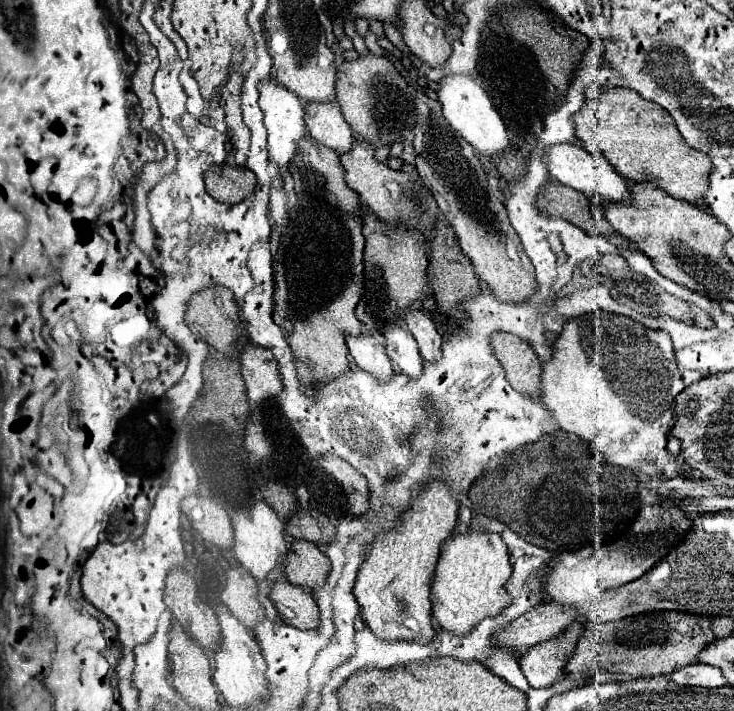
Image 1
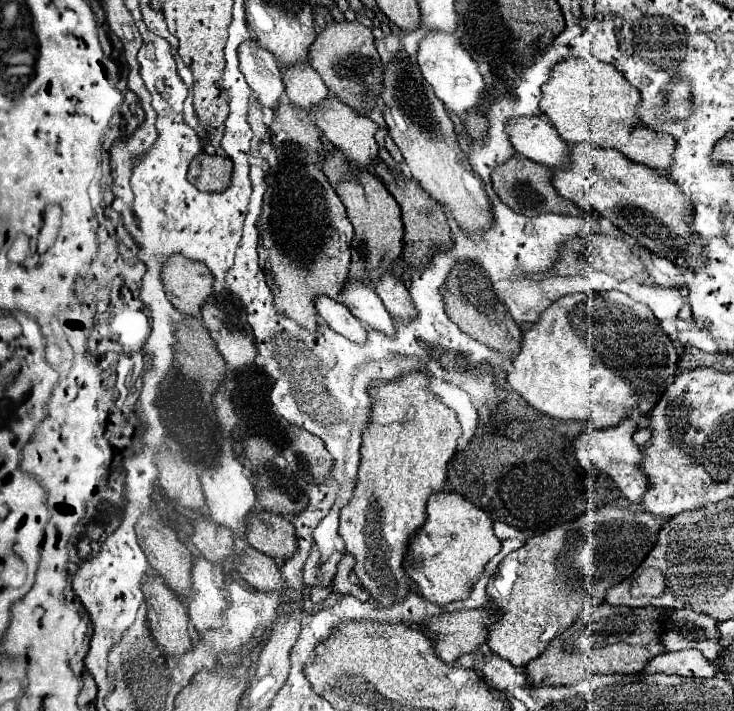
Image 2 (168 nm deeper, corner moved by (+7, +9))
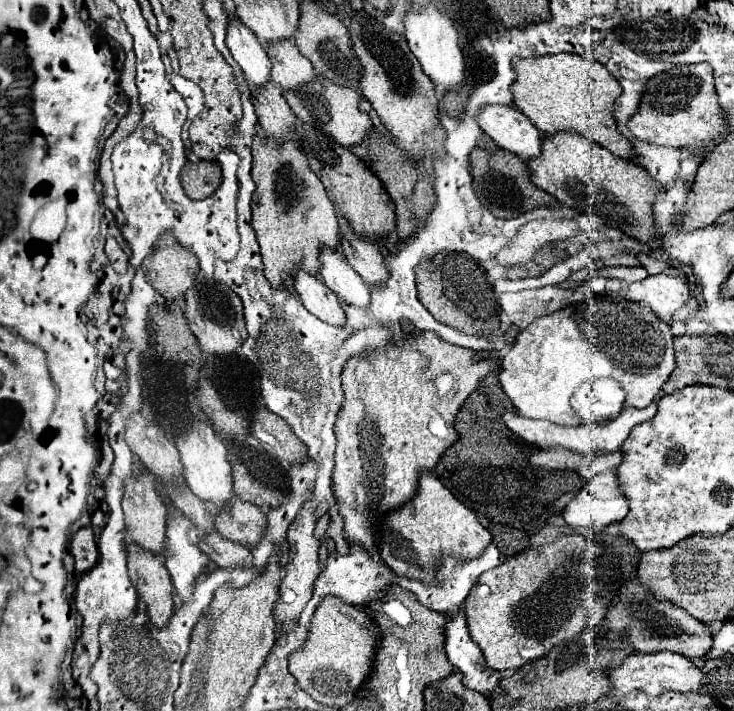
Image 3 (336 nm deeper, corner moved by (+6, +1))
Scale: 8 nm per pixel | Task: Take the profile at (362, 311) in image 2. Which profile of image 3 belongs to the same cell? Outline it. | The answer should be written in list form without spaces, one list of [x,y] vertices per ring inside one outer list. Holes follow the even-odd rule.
[[[327,246],[319,248],[319,276],[323,282],[337,294],[339,300],[347,304],[355,304],[361,308],[369,308],[369,288],[361,280],[361,276],[349,266],[339,250],[331,250]]]

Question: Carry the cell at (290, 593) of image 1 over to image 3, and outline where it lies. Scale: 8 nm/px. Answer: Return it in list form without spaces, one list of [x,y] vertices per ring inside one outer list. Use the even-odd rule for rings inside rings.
[[[209,532],[209,534],[201,536],[199,538],[199,548],[205,554],[209,554],[209,558],[217,566],[231,568],[231,566],[247,566],[247,564],[251,564],[251,552],[247,548],[219,536],[217,532]]]

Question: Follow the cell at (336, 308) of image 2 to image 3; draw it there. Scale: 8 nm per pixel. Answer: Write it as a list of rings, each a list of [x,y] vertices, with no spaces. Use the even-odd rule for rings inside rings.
[[[295,270],[293,286],[295,286],[295,292],[299,294],[303,306],[311,314],[315,314],[319,320],[333,324],[333,326],[345,324],[345,314],[343,314],[343,308],[341,308],[337,296],[317,276],[307,274],[305,270]]]

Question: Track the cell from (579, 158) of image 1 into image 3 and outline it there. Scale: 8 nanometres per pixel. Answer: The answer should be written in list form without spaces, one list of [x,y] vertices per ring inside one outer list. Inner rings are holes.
[[[487,104],[479,110],[475,120],[497,146],[517,154],[521,160],[533,158],[541,152],[541,132],[513,106]]]

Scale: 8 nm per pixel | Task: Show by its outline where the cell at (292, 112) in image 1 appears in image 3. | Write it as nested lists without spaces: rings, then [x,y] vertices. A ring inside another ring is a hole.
[[[229,18],[225,44],[231,50],[233,60],[241,66],[249,84],[263,86],[269,80],[271,60],[265,52],[265,46],[241,20]]]

